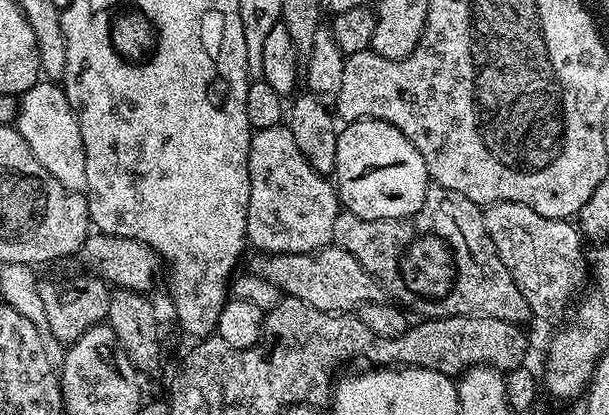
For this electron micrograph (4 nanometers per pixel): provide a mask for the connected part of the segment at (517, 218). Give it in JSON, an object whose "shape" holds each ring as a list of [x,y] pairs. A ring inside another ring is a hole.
{"shape":[[[510,201],[488,206],[483,216],[499,259],[503,259],[507,271],[511,271],[511,279],[515,279],[519,291],[523,291],[523,299],[527,299],[530,310],[546,309],[549,313],[568,310],[577,289],[573,277],[577,281],[587,277],[586,262],[584,265],[577,261],[581,257],[582,237],[578,226],[565,219],[544,217],[531,207]]]}

